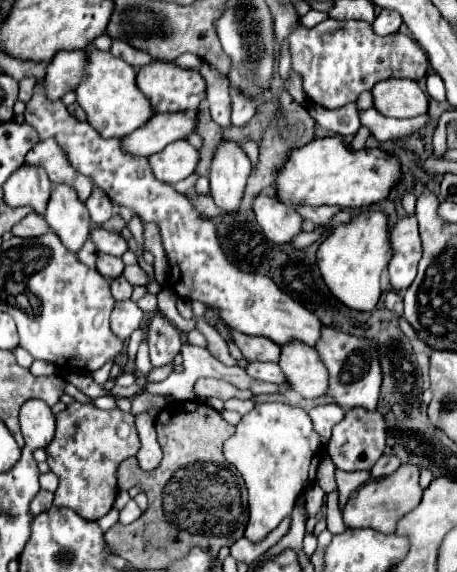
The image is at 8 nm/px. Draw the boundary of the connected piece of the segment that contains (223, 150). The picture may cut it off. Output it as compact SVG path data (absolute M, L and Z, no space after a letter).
M220 142L210 170L210 190L216 206L226 214L238 214L250 176L250 160L234 142Z

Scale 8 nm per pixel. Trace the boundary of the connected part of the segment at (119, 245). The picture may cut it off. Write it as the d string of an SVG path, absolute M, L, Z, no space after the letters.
M92 226L90 238L92 238L96 250L102 252L102 254L122 256L122 254L128 250L128 242L126 242L120 234L110 232L110 230L106 230L106 228L100 228L100 226Z

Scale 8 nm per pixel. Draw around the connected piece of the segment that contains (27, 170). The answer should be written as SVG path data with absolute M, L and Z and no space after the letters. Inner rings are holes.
M22 164L4 184L4 200L8 206L28 206L36 214L46 212L46 204L52 194L50 180L42 168Z

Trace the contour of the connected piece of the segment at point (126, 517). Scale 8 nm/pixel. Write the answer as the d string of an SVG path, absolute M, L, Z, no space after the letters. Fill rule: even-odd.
M130 500L130 502L120 510L120 522L122 522L122 524L130 524L130 522L134 522L136 518L140 518L140 514L142 514L142 510L138 508L138 504L136 504L134 500Z

